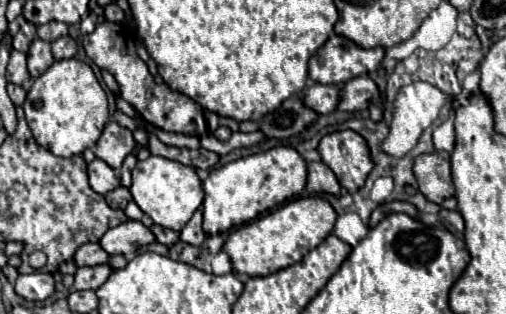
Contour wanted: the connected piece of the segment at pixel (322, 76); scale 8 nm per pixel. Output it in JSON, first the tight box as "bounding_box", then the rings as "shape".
{"bounding_box":[308,35,382,85],"shape":[[[330,35],[330,39],[310,57],[308,75],[316,83],[338,85],[374,71],[382,59],[382,47],[362,49],[346,37]]]}

